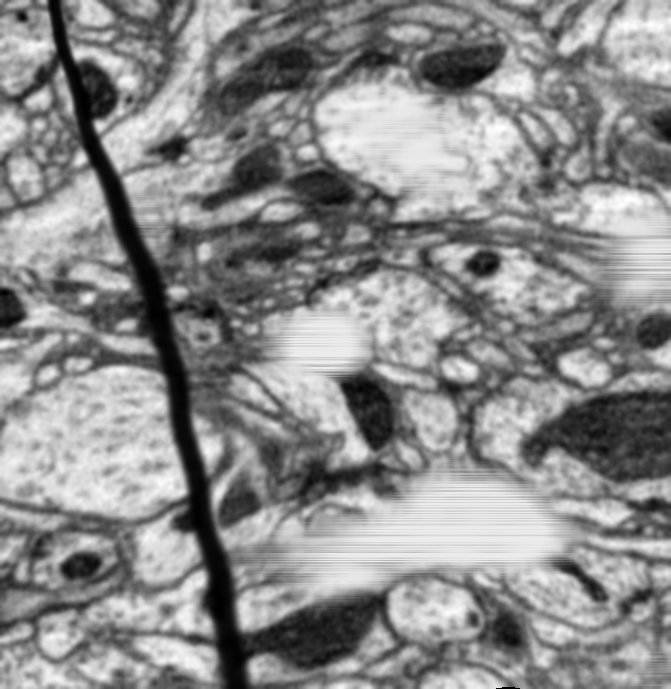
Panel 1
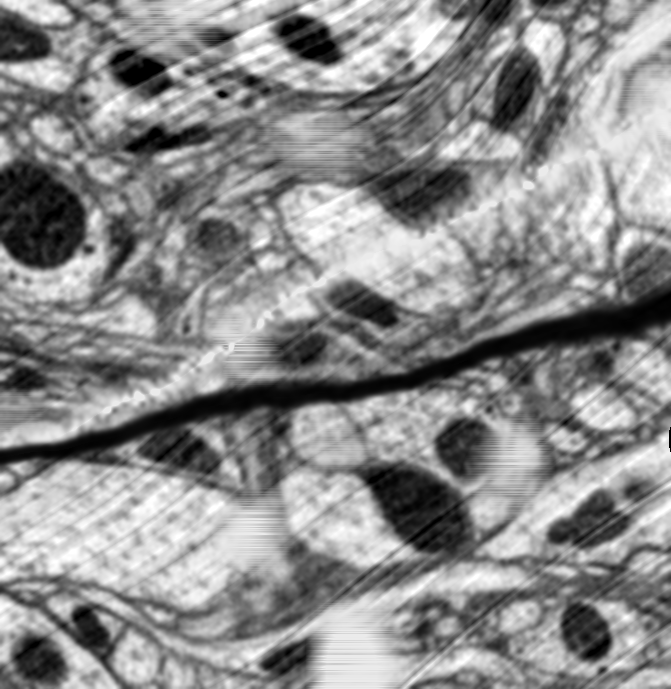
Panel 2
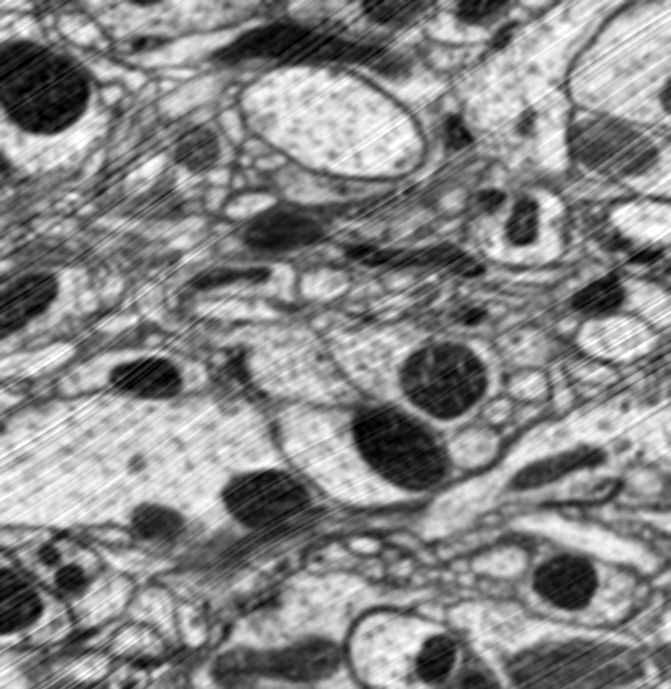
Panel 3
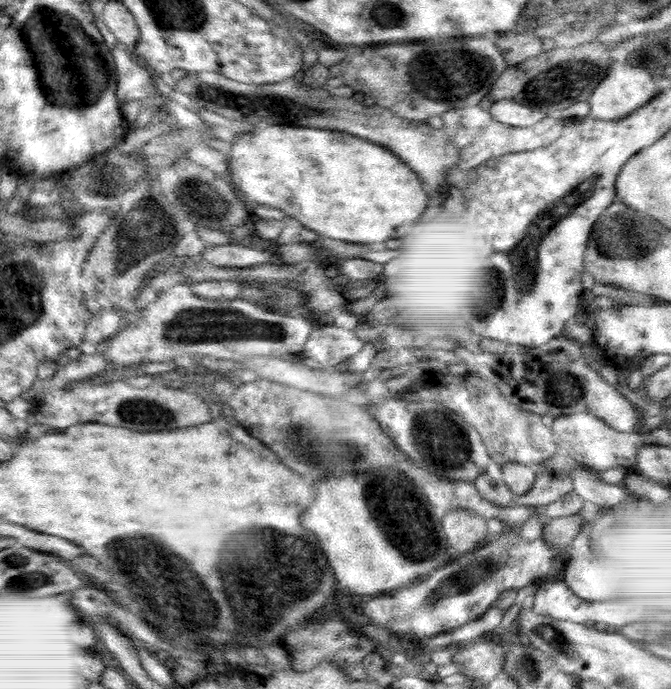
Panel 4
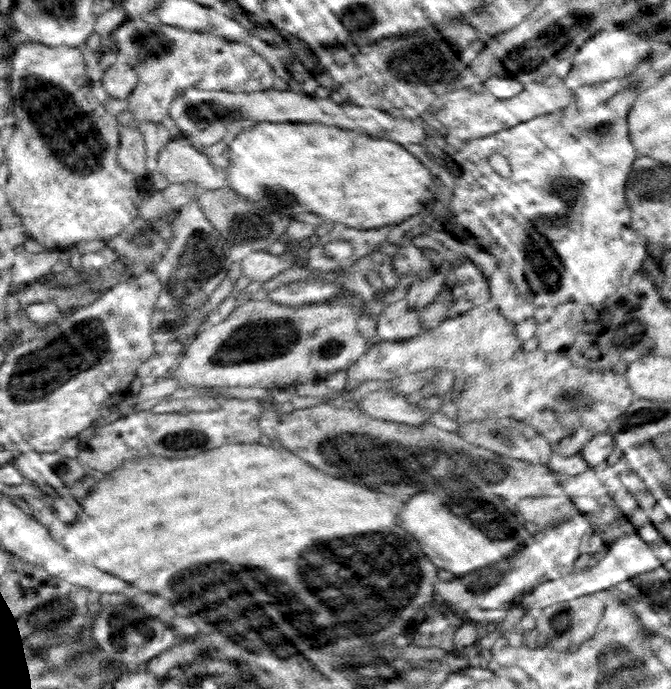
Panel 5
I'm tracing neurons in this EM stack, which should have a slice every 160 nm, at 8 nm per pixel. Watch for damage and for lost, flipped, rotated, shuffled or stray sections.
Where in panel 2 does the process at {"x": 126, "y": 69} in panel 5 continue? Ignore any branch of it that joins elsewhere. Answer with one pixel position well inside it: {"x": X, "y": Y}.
{"x": 47, "y": 129}

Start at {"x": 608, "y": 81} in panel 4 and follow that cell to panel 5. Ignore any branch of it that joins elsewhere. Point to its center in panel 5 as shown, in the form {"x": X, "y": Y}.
{"x": 613, "y": 53}

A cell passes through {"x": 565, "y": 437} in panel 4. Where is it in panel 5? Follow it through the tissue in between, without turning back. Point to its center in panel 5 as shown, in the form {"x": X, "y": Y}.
{"x": 656, "y": 379}

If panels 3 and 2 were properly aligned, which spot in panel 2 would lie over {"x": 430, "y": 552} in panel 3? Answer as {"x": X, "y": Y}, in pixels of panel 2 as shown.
{"x": 465, "y": 619}

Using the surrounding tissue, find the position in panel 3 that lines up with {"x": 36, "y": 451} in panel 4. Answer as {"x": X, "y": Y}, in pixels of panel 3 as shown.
{"x": 36, "y": 433}

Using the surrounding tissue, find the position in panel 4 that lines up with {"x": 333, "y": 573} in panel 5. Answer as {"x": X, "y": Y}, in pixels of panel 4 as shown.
{"x": 248, "y": 578}

